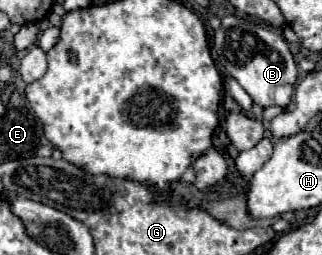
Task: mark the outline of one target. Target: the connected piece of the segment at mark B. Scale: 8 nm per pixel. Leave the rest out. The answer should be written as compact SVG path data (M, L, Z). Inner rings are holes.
M225 16L221 20L221 28L213 34L213 50L217 54L219 64L229 72L229 76L233 76L245 88L245 92L251 96L255 104L263 108L287 108L291 104L299 68L293 60L293 54L285 38L267 28L267 24Z

